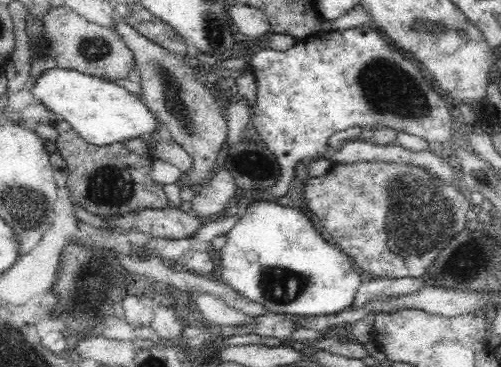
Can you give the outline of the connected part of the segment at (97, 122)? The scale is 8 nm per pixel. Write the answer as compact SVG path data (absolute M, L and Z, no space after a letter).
M57 66L31 80L34 82L31 94L43 106L43 110L60 114L87 143L96 146L122 143L139 135L150 135L161 126L143 101L123 87L107 83L97 76L63 70Z

